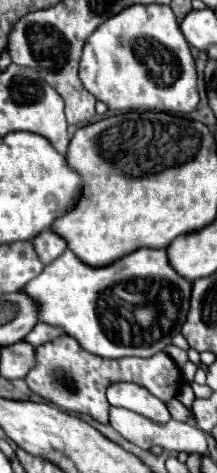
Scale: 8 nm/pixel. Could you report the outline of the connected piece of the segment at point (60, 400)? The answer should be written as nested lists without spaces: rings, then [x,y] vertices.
[[[57,336],[57,340],[49,340],[35,348],[35,366],[25,376],[25,382],[33,394],[67,412],[87,414],[99,424],[109,424],[109,402],[105,398],[105,390],[111,382],[117,380],[141,384],[161,402],[173,400],[183,384],[181,370],[165,352],[157,352],[151,358],[107,360],[91,352],[85,352],[71,336]]]

